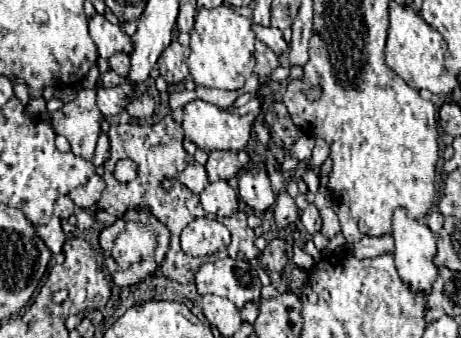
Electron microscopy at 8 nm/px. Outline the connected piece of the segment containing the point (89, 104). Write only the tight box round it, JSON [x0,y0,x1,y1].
[48,86,100,161]

